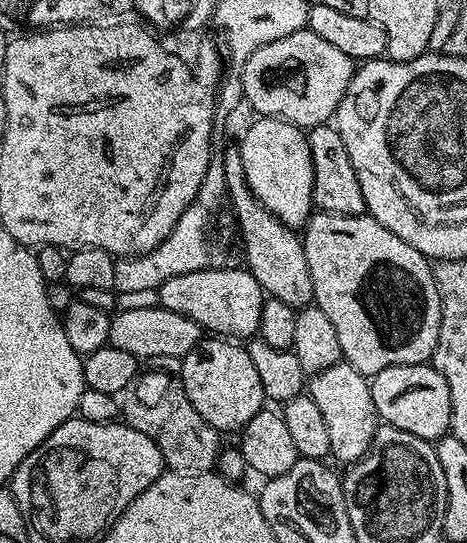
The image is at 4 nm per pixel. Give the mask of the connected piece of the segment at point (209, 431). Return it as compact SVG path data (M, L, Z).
M166 370L158 372L143 371L132 387L125 393L120 412L125 423L131 428L140 430L140 434L148 434L152 442L160 450L166 468L178 472L182 476L204 476L218 460L218 440L220 434L200 414L196 414L196 406L188 402L188 394L184 390L181 379Z

